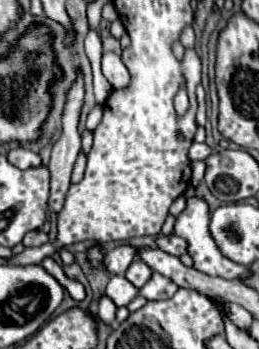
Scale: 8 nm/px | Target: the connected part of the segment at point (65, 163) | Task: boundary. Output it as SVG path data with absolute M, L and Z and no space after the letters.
M77 78L75 86L69 92L65 114L63 114L63 132L61 138L53 144L49 172L51 172L51 196L49 196L49 208L53 212L61 212L65 194L71 186L71 170L75 164L77 154L81 152L81 136L77 130L79 110L83 102L83 80Z

